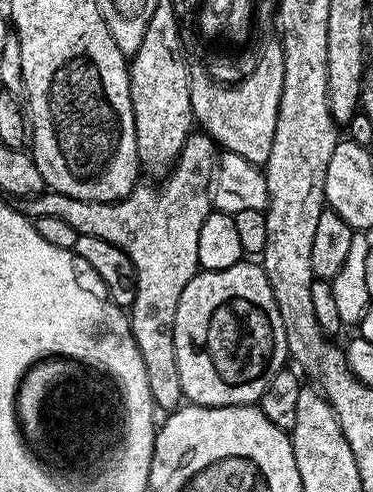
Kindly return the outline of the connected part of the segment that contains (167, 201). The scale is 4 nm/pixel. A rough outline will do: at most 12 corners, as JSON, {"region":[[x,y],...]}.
{"region":[[193,132],[116,202],[22,199],[135,269],[133,340],[160,411],[184,401],[173,324],[200,273],[217,147]]}

